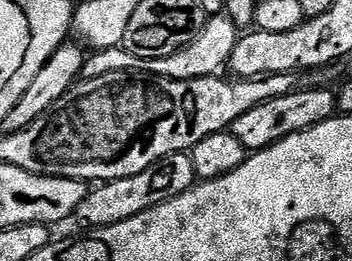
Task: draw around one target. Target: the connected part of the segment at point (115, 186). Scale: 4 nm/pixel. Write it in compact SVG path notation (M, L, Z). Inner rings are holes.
M191 154L167 155L154 165L150 165L150 169L142 169L142 173L134 173L134 177L110 179L93 186L82 201L82 205L78 205L75 218L81 219L88 229L122 225L122 221L130 221L130 217L138 217L138 213L146 213L146 209L157 207L186 193L196 186L197 182Z

